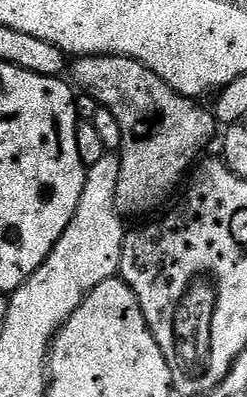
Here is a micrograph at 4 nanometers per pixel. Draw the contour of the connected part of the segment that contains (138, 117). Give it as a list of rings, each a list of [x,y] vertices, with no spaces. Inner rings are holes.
[[[82,55],[73,63],[76,64],[73,67],[71,64],[70,67],[70,75],[72,71],[73,79],[71,82],[77,88],[80,86],[88,94],[85,96],[89,100],[110,109],[110,113],[114,113],[114,118],[122,125],[122,147],[118,152],[120,160],[118,189],[114,189],[116,208],[124,217],[144,215],[147,211],[154,210],[179,185],[180,178],[182,178],[182,183],[193,164],[205,154],[203,151],[207,149],[208,142],[212,138],[214,138],[213,140],[217,138],[218,124],[215,114],[209,108],[207,111],[202,105],[203,102],[179,95],[173,87],[166,85],[166,81],[162,81],[162,77],[158,77],[158,73],[146,69],[146,65],[142,65],[130,57]]]

